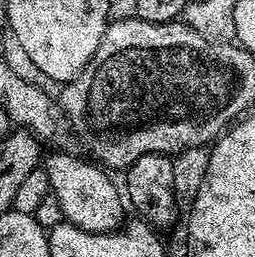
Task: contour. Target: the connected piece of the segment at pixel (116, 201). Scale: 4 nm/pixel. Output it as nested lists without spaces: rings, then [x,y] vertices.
[[[53,153],[42,158],[41,166],[47,173],[51,194],[59,197],[63,205],[65,222],[74,223],[79,229],[87,229],[91,233],[108,235],[126,222],[127,203],[118,184],[117,187],[113,184],[113,179],[109,176],[112,174],[98,164],[87,161],[67,153]]]

